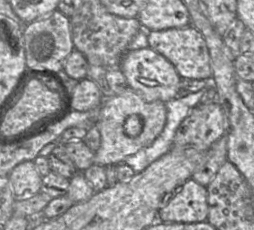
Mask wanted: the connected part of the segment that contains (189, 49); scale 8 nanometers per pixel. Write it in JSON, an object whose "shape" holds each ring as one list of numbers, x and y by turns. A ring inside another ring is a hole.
{"shape":[[191,24,183,28,147,31,148,45,169,60,181,78,212,76,210,55,202,34]]}

